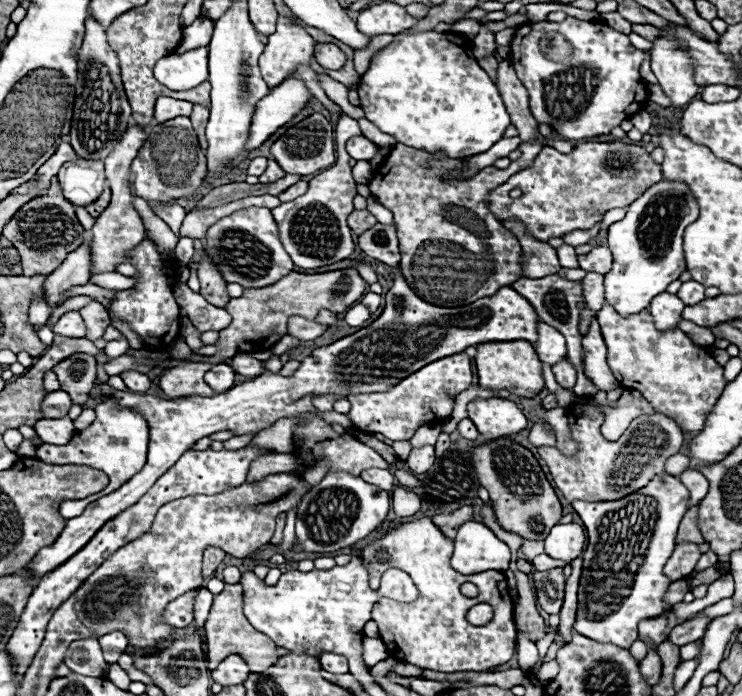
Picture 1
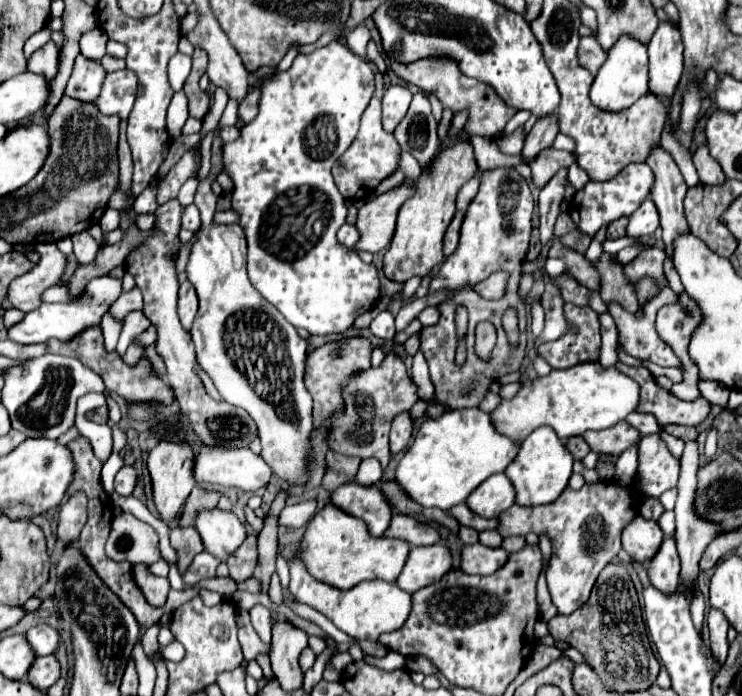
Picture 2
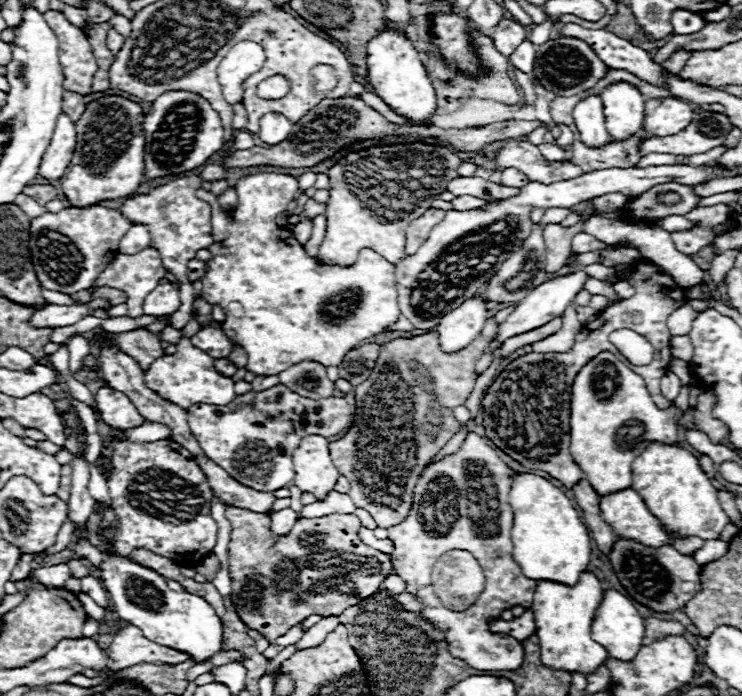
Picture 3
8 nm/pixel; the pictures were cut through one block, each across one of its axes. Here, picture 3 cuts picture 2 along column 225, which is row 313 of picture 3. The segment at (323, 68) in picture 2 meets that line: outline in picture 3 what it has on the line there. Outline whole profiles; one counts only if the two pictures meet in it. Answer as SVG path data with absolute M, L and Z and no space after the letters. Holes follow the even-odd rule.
M166 282L158 284L146 298L144 298L144 314L174 314L180 306L178 290Z

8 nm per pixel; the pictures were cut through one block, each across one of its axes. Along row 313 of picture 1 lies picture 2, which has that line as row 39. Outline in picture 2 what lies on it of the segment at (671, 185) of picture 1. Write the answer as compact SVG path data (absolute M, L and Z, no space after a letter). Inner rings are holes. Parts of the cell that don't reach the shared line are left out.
M622 36L608 50L608 58L594 78L590 88L590 100L602 110L622 110L632 106L640 96L648 94L648 54L646 44L640 44L634 36Z

